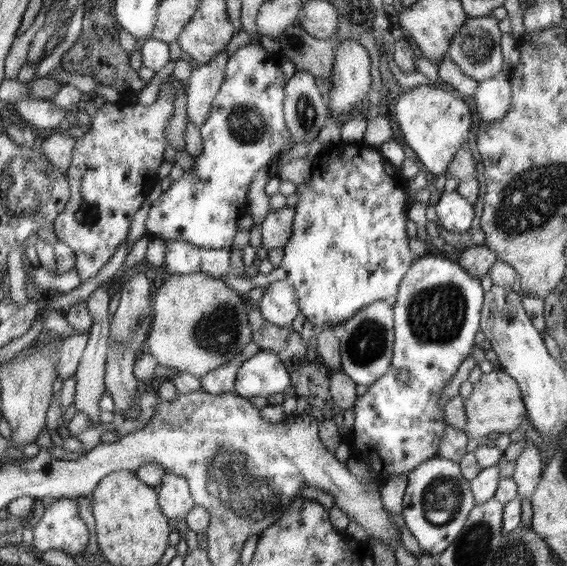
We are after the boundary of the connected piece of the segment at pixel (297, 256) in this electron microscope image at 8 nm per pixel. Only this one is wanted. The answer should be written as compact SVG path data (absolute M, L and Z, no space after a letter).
M340 141L334 144L330 148L325 148L321 157L311 166L311 180L305 185L301 185L297 188L297 194L299 196L298 204L294 207L295 218L292 236L290 236L290 242L284 246L283 260L277 268L274 268L268 275L258 275L255 277L252 273L248 278L240 278L235 276L232 272L224 274L221 279L224 280L230 287L234 288L240 294L248 294L254 287L267 287L275 281L288 280L295 289L295 296L299 305L299 309L304 314L304 317L311 321L311 323L317 328L326 327L326 324L344 323L349 321L352 317L355 317L359 311L365 309L369 305L372 305L376 301L387 301L390 305L394 305L398 298L399 286L402 285L404 277L407 275L407 271L415 263L414 255L410 251L411 247L408 247L408 235L406 235L406 195L408 195L408 182L394 167L392 169L392 175L386 173L386 169L378 167L378 165L368 165L364 161L364 157L360 155L360 146L365 146L362 141L361 145L348 145L347 142Z

